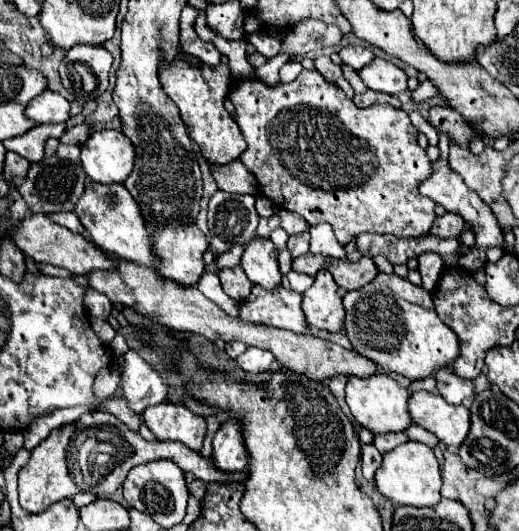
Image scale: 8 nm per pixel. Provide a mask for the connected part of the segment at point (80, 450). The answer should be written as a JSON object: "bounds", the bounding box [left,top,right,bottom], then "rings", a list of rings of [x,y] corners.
{"bounds":[18,409,246,513],"rings":[[[100,409],[84,413],[74,423],[52,429],[50,435],[36,449],[32,449],[30,461],[22,467],[18,475],[18,493],[20,505],[26,511],[40,513],[52,503],[74,497],[78,493],[108,497],[122,485],[132,467],[156,459],[174,461],[184,473],[192,473],[196,479],[206,483],[242,483],[246,479],[246,473],[220,473],[220,469],[212,465],[212,459],[202,457],[198,451],[192,451],[178,441],[146,441],[140,433],[120,423],[118,417],[112,417],[112,413],[104,413]]]}

